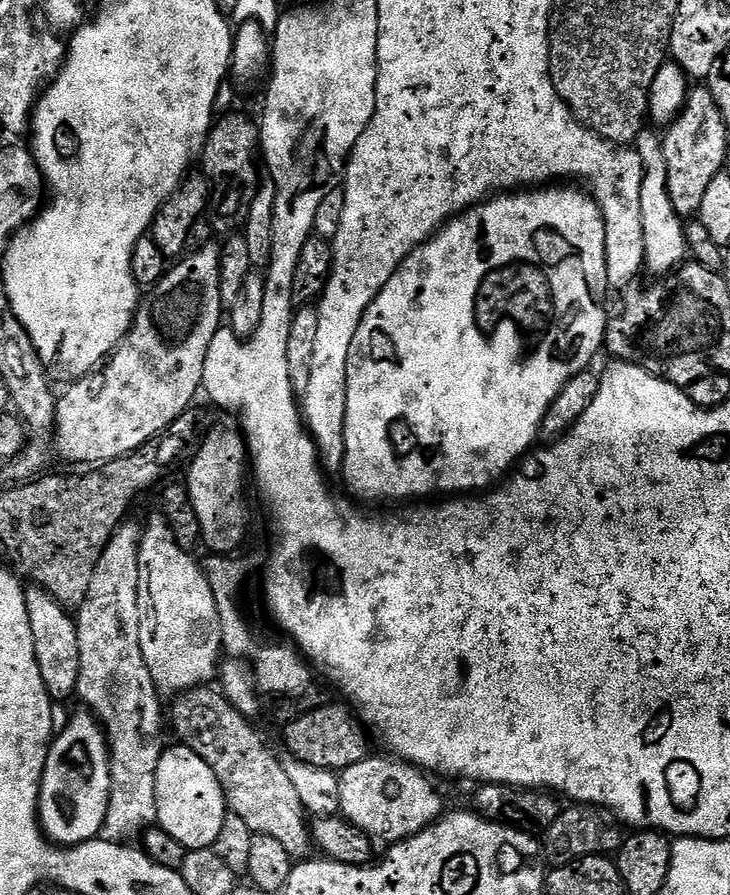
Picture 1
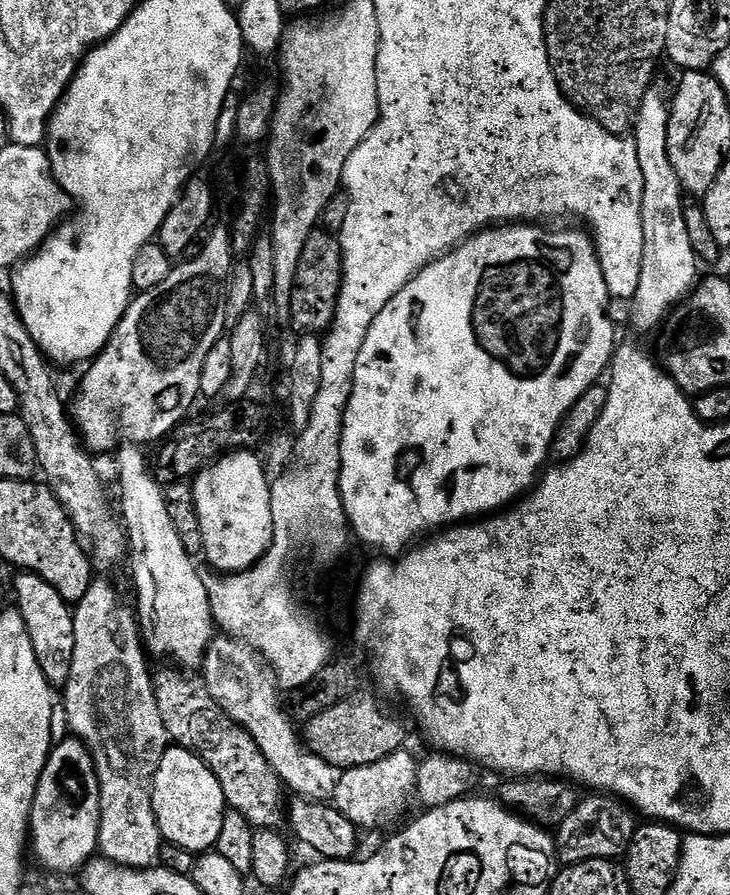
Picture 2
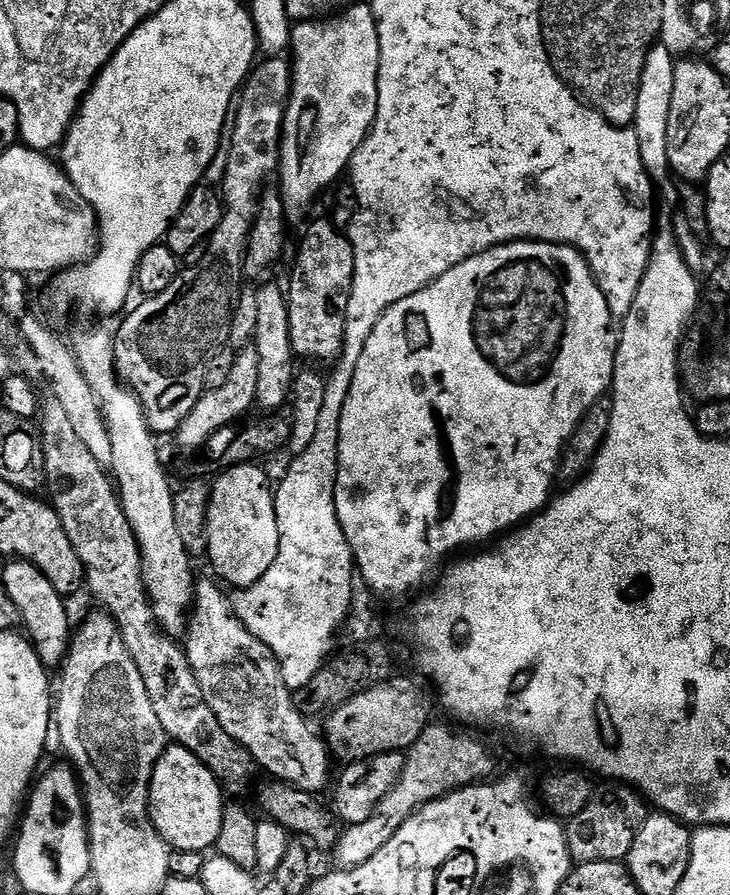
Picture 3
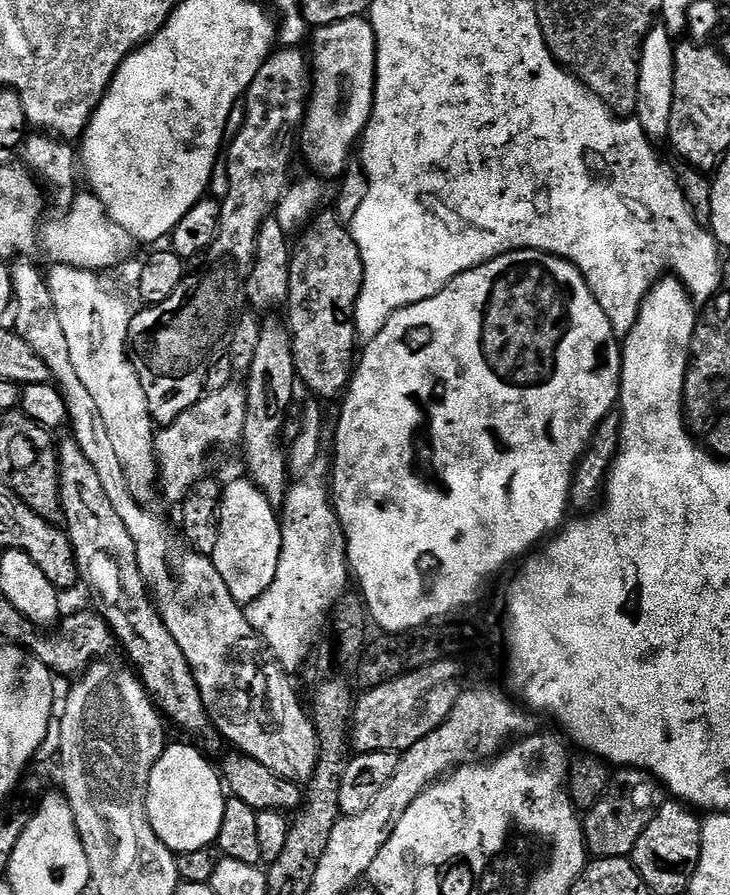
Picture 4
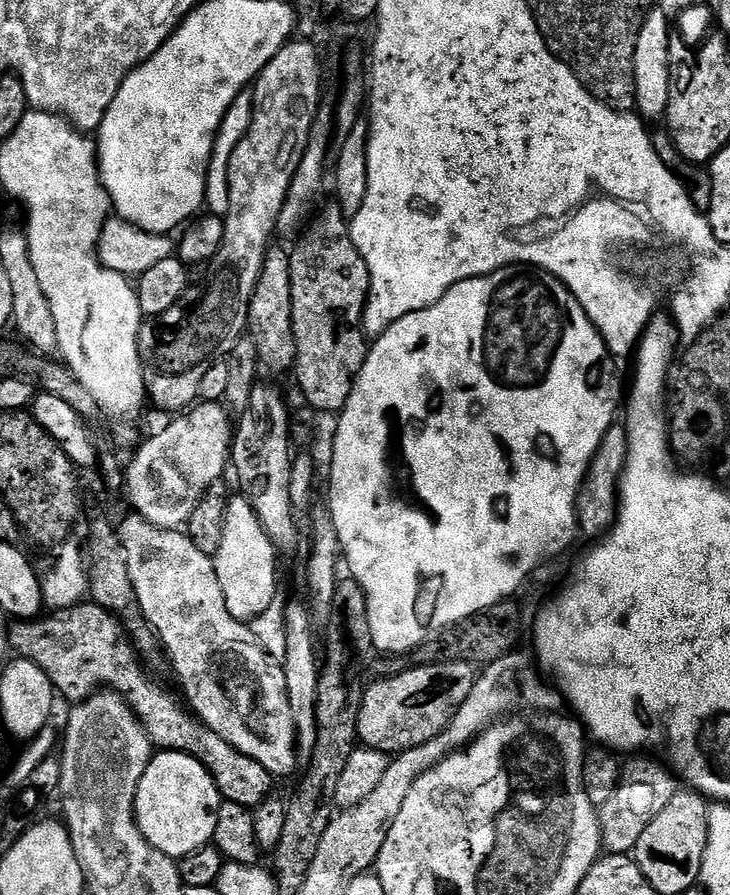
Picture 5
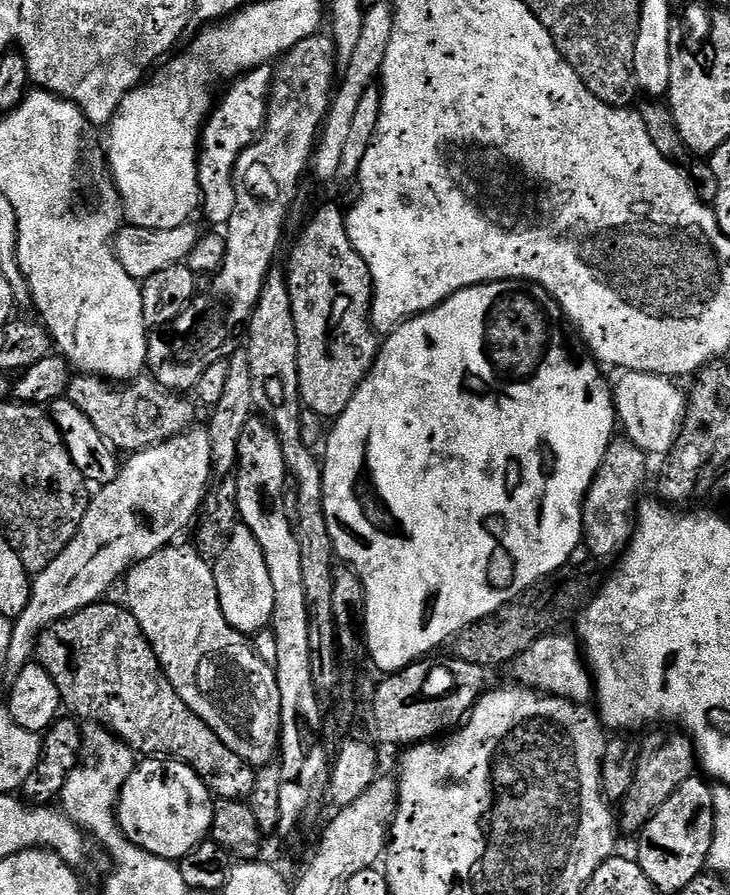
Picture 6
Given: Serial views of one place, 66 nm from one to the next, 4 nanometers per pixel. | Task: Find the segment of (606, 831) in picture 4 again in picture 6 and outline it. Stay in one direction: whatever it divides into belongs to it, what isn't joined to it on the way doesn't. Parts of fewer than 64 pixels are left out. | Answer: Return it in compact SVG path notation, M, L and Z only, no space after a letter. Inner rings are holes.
M668 730L672 732L656 732L648 736L640 744L640 757L634 774L634 786L624 795L618 804L618 828L621 833L632 832L638 834L646 826L646 822L697 771L698 761L696 748L691 739L683 731Z

